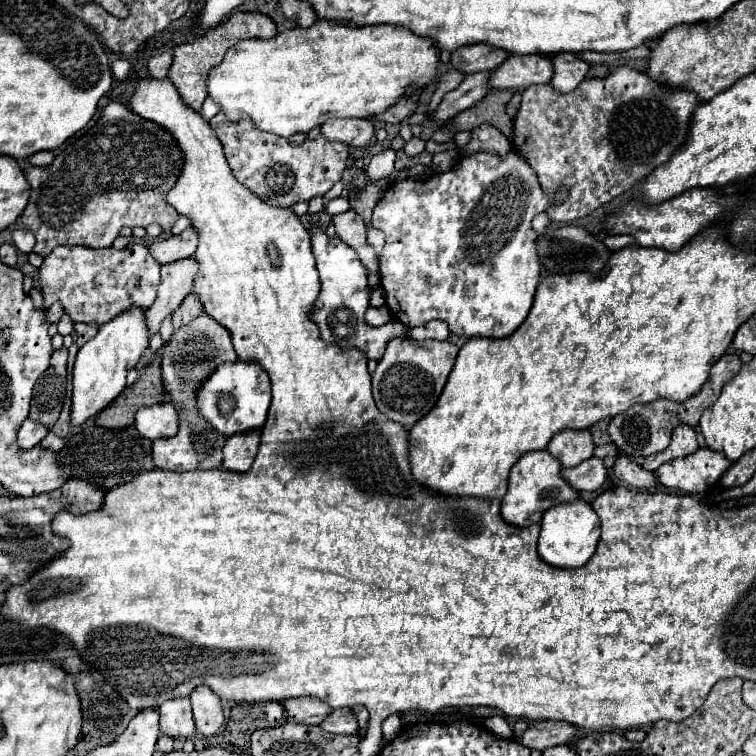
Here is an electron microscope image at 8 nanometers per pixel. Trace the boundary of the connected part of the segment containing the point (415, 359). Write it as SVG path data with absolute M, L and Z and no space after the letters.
M393 338L387 344L385 356L379 360L377 370L373 372L373 398L377 408L391 420L403 426L413 426L421 416L429 412L431 406L435 406L455 364L457 352L459 348L451 342L415 342L407 338Z

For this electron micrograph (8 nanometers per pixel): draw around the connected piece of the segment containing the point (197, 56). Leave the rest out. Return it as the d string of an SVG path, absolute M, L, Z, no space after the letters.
M237 12L229 20L221 22L217 28L207 30L205 34L193 38L191 42L179 44L173 50L173 64L169 68L169 80L175 84L183 102L199 110L203 100L207 98L207 86L205 86L207 72L223 60L225 50L229 50L231 46L235 46L239 40L245 40L245 38L273 38L275 34L277 34L277 26L269 16L259 14L259 12Z

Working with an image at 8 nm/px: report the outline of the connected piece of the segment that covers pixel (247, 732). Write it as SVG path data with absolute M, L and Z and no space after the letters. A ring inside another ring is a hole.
M255 702L255 704L235 704L231 718L225 724L223 736L227 744L243 748L249 744L251 734L257 728L279 726L285 722L281 702Z

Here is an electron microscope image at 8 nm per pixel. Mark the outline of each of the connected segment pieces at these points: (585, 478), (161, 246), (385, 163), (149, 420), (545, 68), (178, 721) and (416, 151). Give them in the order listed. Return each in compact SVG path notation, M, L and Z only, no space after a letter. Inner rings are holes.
M593 456L585 462L581 462L579 466L573 468L565 468L563 470L563 478L577 490L599 490L603 486L603 482L607 480L607 468L603 464L601 458Z
M189 226L179 236L169 236L161 242L153 242L149 246L149 252L157 262L165 264L165 262L171 262L171 260L193 256L195 250L197 250L197 240L199 240L197 230L193 226Z
M391 148L373 156L367 166L367 180L369 182L389 180L393 174L393 162L395 162L395 150L391 150Z
M171 402L159 404L155 408L143 408L135 416L135 428L147 440L171 438L179 430L179 416Z
M511 54L495 72L491 74L491 90L519 90L533 84L545 84L553 76L551 60L547 56L515 56Z
M181 698L181 700L169 700L165 704L159 706L159 714L161 714L161 734L169 736L169 738L189 738L195 734L195 722L191 716L191 704L189 698Z
M412 137L411 140L406 142L404 151L408 156L415 157L425 150L426 142L421 138Z

